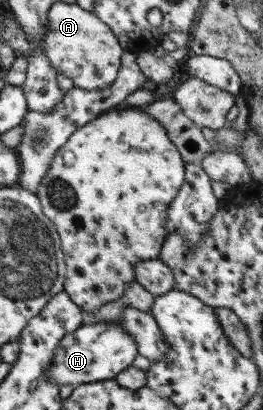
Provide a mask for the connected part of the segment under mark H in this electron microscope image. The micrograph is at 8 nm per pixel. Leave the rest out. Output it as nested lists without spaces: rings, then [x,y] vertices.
[[[117,321],[94,322],[80,325],[71,333],[65,334],[52,353],[50,368],[46,370],[48,379],[56,386],[63,384],[86,384],[114,379],[116,374],[123,372],[132,359],[138,355],[135,342]]]

